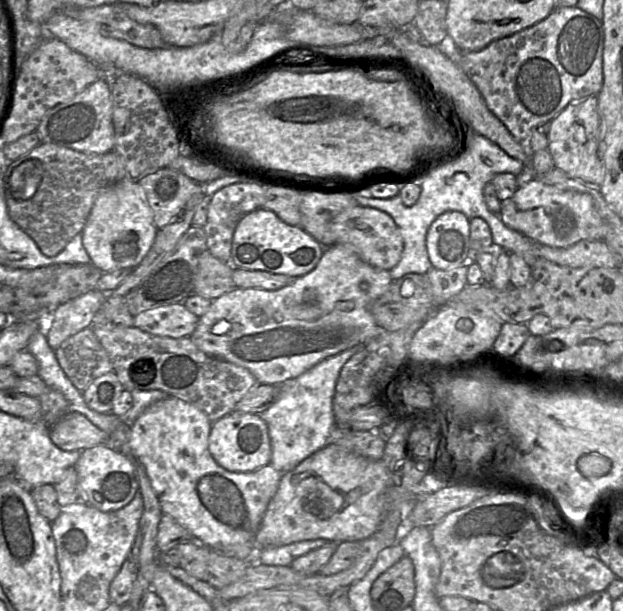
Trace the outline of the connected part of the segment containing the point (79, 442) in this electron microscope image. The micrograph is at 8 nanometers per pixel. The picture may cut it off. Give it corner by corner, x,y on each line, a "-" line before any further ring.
69,411
48,430
52,442
64,451
83,451
97,445
110,445
109,434
96,427
88,418

